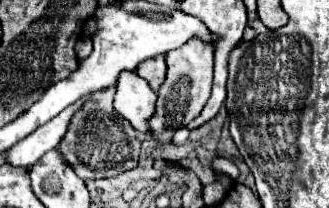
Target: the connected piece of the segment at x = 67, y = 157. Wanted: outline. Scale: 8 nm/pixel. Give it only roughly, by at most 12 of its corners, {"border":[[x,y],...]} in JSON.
{"border":[[115,87],[73,115],[61,159],[83,179],[139,163],[141,139],[113,109]]}

